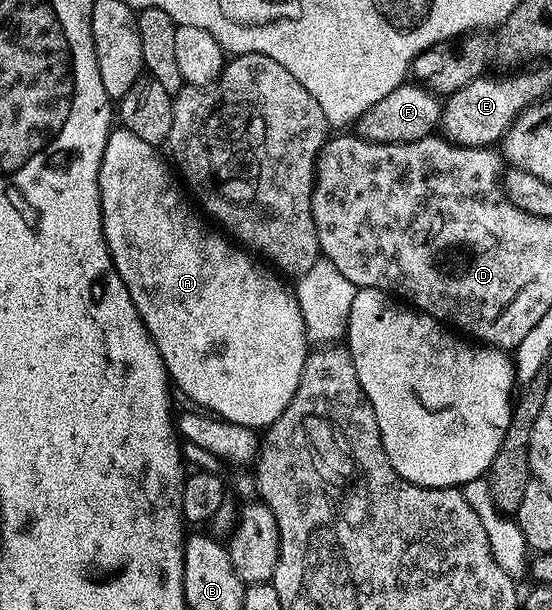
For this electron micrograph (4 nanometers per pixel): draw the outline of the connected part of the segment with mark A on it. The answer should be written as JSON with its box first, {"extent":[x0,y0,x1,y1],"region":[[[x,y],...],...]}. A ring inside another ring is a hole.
{"extent":[98,126,310,430],"region":[[[123,126],[113,127],[108,133],[108,141],[104,147],[98,174],[98,190],[100,191],[100,225],[104,231],[104,241],[108,247],[112,264],[134,302],[140,320],[152,336],[154,346],[162,358],[169,381],[174,385],[175,391],[177,388],[186,399],[196,403],[193,405],[197,409],[207,410],[213,417],[229,420],[243,428],[266,430],[280,417],[282,410],[286,410],[286,406],[294,398],[294,394],[298,390],[300,375],[304,369],[304,359],[307,358],[310,351],[310,341],[304,331],[304,319],[300,313],[300,305],[296,303],[295,295],[289,289],[288,292],[284,289],[284,284],[280,281],[283,279],[279,275],[273,274],[267,267],[257,263],[247,251],[241,250],[235,243],[225,239],[223,235],[215,236],[212,232],[203,232],[196,224],[187,224],[178,213],[172,212],[172,176],[168,173],[169,165],[166,160],[166,165],[164,165],[163,158],[156,152],[159,151],[153,145],[142,142],[142,138],[138,138],[136,134],[126,130]]]}

